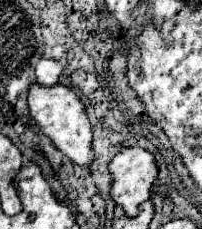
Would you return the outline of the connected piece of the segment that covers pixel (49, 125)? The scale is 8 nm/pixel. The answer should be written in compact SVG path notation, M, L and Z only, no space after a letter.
M31 85L29 87L29 95L27 95L27 107L29 107L29 115L35 119L35 123L39 125L41 133L45 137L49 137L53 141L53 145L65 153L73 163L87 167L93 159L91 153L91 123L85 115L85 107L83 101L77 99L77 95L63 87L63 85L51 85L51 87L43 87L43 85Z

